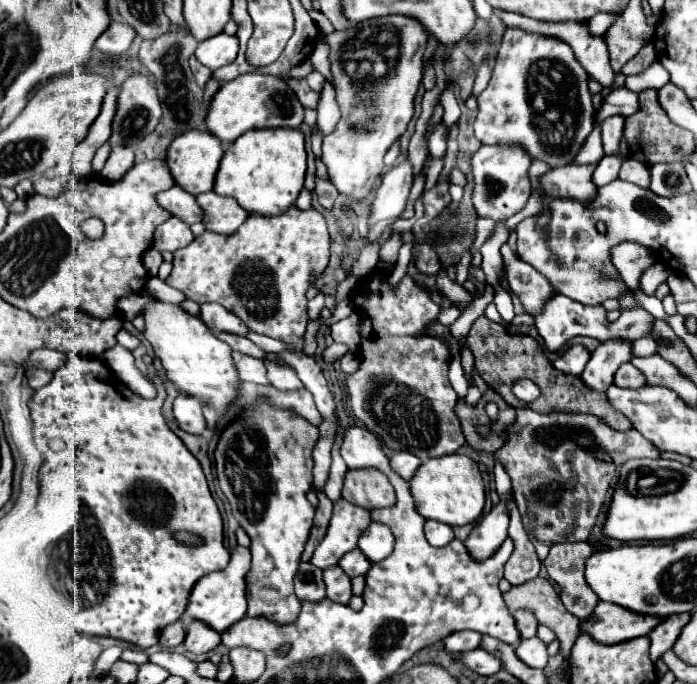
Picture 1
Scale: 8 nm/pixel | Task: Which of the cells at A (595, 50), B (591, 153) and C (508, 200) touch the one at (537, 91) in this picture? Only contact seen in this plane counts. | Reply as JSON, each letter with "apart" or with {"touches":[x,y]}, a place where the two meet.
{"A":{"touches":[557,39]},"B":{"touches":[582,145]},"C":{"touches":[510,145]}}

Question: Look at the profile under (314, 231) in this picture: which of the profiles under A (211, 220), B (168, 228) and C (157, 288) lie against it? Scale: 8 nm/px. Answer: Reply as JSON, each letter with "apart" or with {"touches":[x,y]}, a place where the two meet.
{"A":{"touches":[231,232]},"B":{"touches":[184,246]},"C":{"touches":[175,288]}}

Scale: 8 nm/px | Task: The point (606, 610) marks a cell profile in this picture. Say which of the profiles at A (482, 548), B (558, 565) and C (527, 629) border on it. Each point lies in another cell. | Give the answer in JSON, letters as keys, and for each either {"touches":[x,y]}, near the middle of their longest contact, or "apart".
{"A":"apart","B":{"touches":[591,611]},"C":"apart"}

